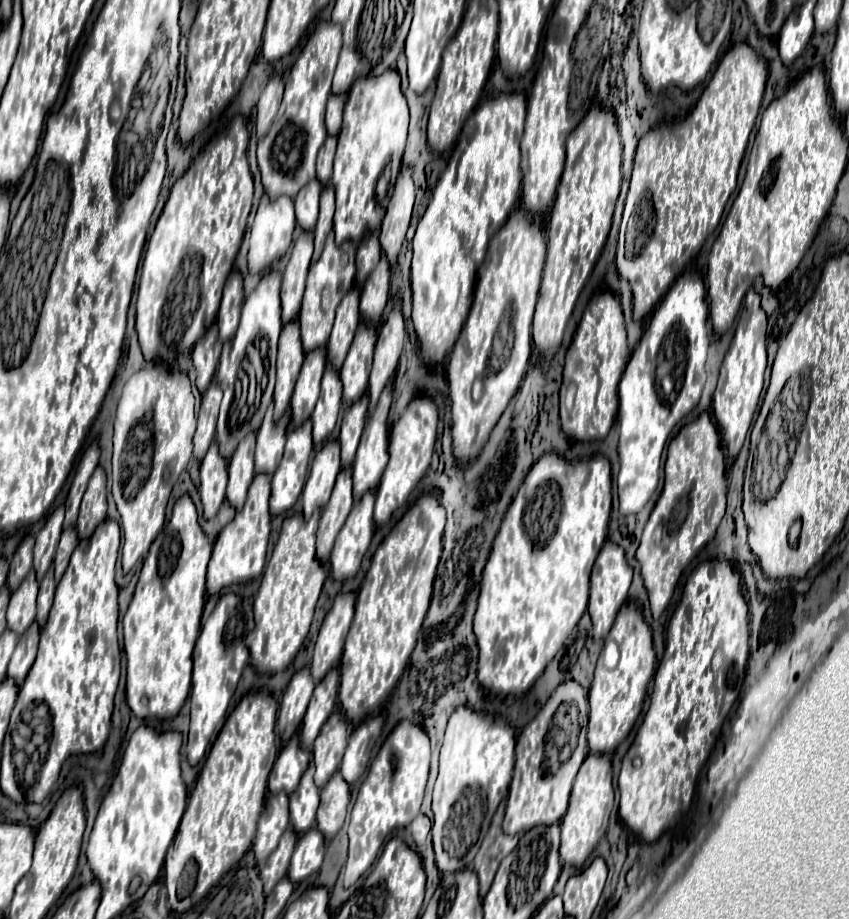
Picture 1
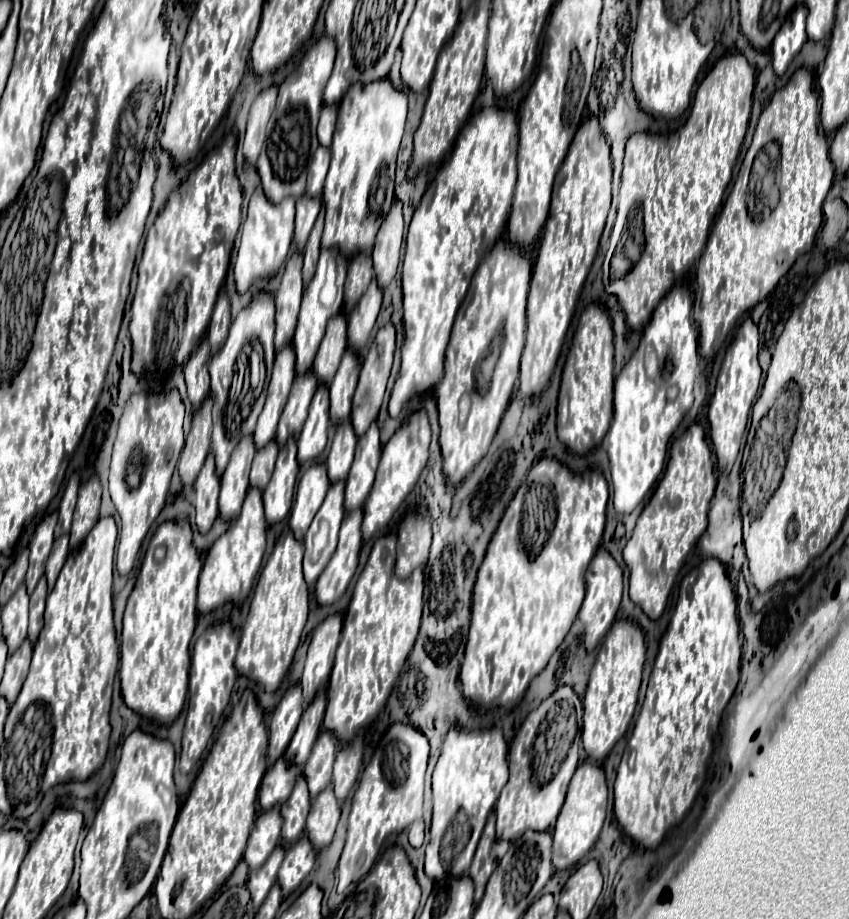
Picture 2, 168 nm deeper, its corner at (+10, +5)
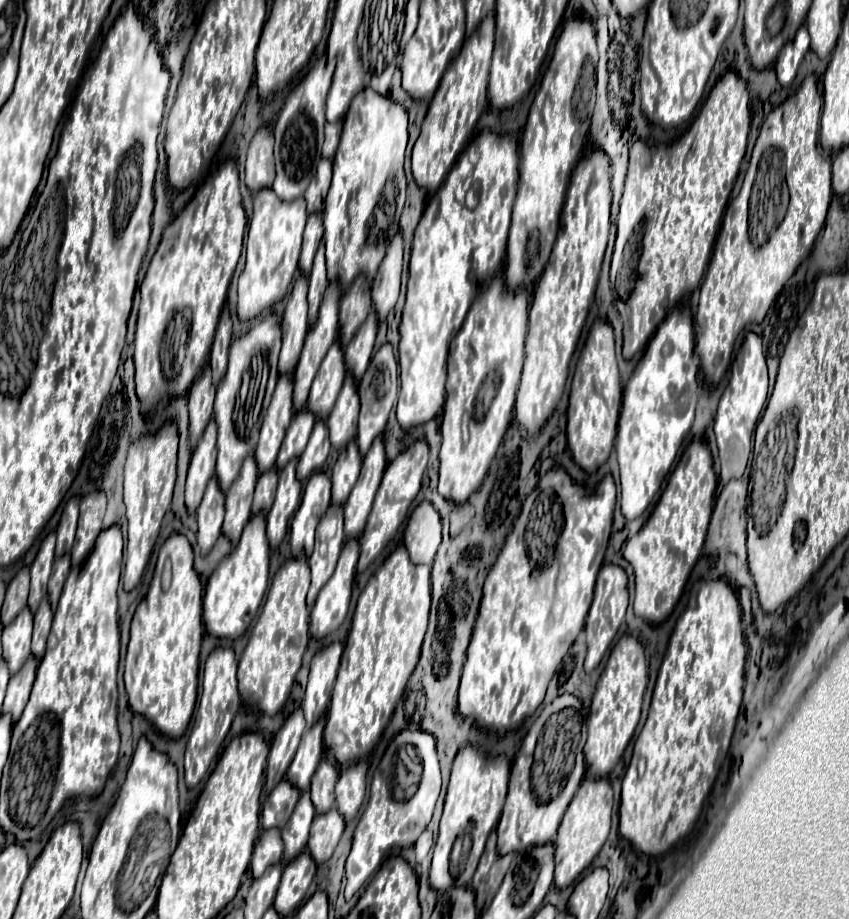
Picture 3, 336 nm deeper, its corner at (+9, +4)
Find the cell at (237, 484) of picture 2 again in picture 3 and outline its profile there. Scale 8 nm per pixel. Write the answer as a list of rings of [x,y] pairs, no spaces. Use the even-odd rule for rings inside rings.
[[[253,456],[245,458],[245,464],[239,472],[239,478],[233,482],[229,492],[225,494],[225,522],[223,522],[223,534],[231,540],[233,546],[237,546],[237,540],[241,538],[241,532],[245,524],[251,518],[251,502],[253,502],[253,490],[257,484],[257,462]]]

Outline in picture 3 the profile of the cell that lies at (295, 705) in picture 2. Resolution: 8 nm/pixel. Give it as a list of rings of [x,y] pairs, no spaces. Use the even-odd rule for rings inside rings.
[[[297,708],[283,724],[283,728],[277,732],[271,752],[269,752],[269,762],[267,762],[267,778],[265,778],[265,792],[269,794],[287,774],[289,764],[293,762],[293,756],[297,752],[301,734],[305,732],[305,716],[301,708]]]

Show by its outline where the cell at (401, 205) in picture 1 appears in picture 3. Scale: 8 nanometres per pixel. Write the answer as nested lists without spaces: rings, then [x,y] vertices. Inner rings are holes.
[[[397,234],[387,248],[387,256],[383,258],[381,268],[371,286],[373,308],[377,312],[379,322],[383,322],[397,304],[401,286],[401,264],[403,264],[403,240],[401,234]]]

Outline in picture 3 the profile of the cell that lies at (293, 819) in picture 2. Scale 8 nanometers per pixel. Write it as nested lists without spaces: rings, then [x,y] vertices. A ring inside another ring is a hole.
[[[305,790],[301,794],[301,800],[297,802],[297,808],[295,808],[293,816],[289,818],[289,824],[281,830],[283,844],[285,844],[285,856],[283,858],[287,862],[297,858],[305,850],[313,818],[315,818],[315,808],[309,800],[309,792]]]

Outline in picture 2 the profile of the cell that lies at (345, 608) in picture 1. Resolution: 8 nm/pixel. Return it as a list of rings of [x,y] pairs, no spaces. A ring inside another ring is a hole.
[[[338,613],[328,615],[316,629],[308,647],[308,657],[304,663],[304,673],[300,679],[300,687],[304,691],[304,705],[312,701],[318,689],[328,683],[332,665],[334,665],[334,651],[340,639],[342,617]]]

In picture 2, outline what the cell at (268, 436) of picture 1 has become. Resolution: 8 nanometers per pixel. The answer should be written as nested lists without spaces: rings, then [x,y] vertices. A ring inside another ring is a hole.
[[[272,439],[268,447],[262,447],[256,451],[254,461],[252,461],[252,471],[250,471],[250,485],[264,489],[270,481],[270,475],[274,471],[274,463],[278,457],[278,443]]]

